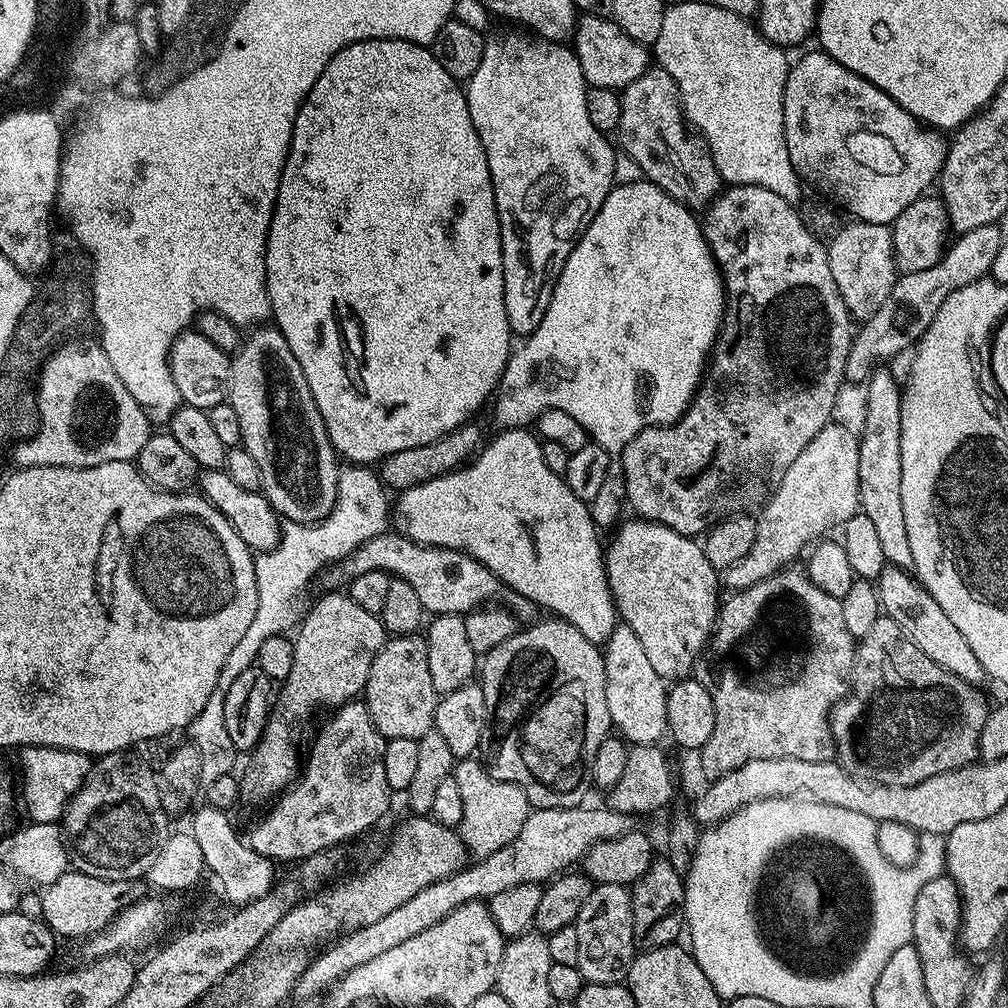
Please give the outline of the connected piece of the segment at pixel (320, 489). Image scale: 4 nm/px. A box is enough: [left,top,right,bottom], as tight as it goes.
[228,326,340,524]

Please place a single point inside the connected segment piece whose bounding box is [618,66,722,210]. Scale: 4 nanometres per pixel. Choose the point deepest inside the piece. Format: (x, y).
(653, 131)

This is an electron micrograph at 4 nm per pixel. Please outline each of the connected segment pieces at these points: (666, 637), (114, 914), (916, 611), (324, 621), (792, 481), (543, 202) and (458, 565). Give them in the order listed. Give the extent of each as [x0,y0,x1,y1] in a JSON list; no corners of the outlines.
[[604,518,718,678],[39,870,150,940],[874,566,986,686],[239,591,386,804],[722,422,860,590],[466,30,618,338],[326,530,502,616]]

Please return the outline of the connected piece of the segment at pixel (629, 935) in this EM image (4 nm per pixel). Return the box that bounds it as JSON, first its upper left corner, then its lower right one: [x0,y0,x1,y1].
[574,884,638,984]

